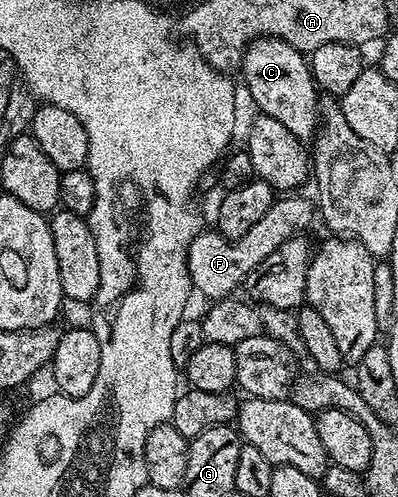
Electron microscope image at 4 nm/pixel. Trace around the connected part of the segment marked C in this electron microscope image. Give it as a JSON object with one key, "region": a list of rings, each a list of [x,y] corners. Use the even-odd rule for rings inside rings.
{"region":[[[261,37],[248,44],[244,50],[242,72],[248,95],[256,102],[256,111],[274,117],[281,125],[286,125],[290,133],[301,141],[315,136],[320,121],[320,101],[318,88],[312,79],[312,69],[305,52],[294,49],[281,39]]]}

